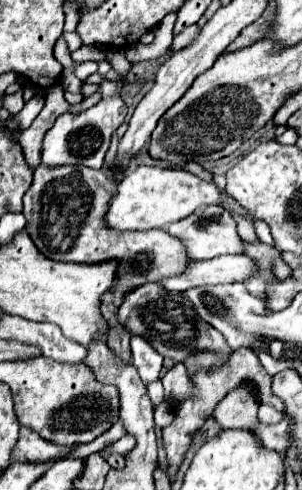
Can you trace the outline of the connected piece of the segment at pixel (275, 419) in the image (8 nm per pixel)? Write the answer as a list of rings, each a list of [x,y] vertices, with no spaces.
[[[260,405],[260,409],[258,409],[258,419],[260,419],[262,423],[280,423],[280,421],[284,419],[284,413],[276,411],[276,409],[270,407],[270,405]]]

